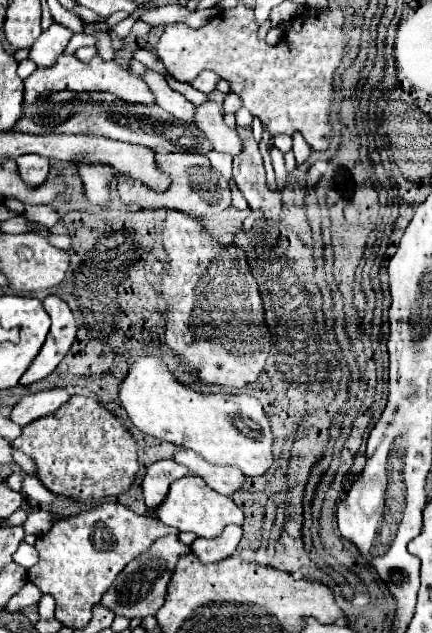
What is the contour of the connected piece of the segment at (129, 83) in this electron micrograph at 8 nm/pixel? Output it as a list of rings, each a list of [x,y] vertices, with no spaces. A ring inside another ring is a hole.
[[[61,55],[59,63],[55,67],[51,67],[49,71],[33,71],[27,79],[25,79],[25,99],[23,99],[23,109],[29,109],[31,105],[35,105],[39,99],[57,93],[57,91],[107,91],[113,93],[115,97],[129,101],[129,103],[153,103],[151,91],[149,87],[135,75],[131,75],[129,71],[121,69],[115,61],[103,61],[99,55],[95,55],[89,63],[81,63],[75,55]]]

